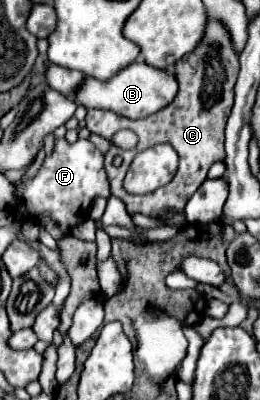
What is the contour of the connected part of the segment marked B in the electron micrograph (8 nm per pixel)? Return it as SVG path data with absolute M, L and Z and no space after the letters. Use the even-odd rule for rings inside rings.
M134 61L128 67L124 67L122 71L118 71L114 77L110 77L108 81L98 81L98 79L86 77L78 85L78 89L70 95L70 99L76 105L82 105L86 109L106 109L106 111L114 111L128 119L142 119L142 117L148 117L154 111L160 111L162 107L166 107L166 103L170 103L170 99L174 99L174 95L176 95L176 83L174 83L174 75L170 75L170 71L154 69L142 61Z

